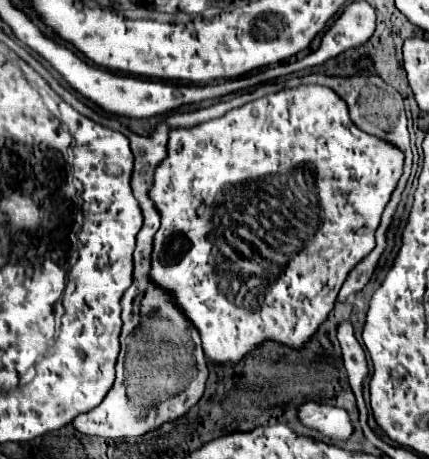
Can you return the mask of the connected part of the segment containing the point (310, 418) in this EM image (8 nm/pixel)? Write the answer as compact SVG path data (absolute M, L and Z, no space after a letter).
M305 403L299 407L299 419L305 425L323 431L323 435L331 441L347 439L353 431L347 411L343 411L339 407L331 407L331 405Z

